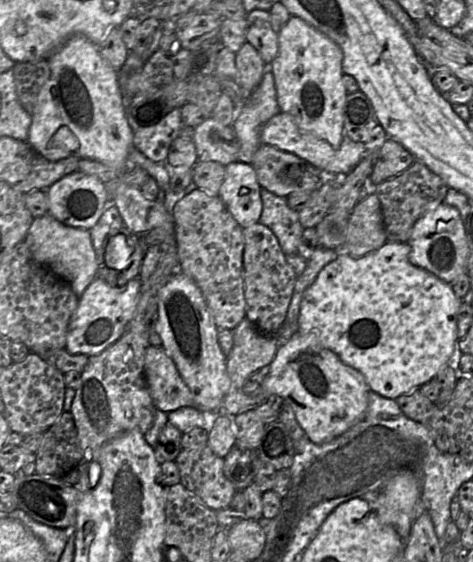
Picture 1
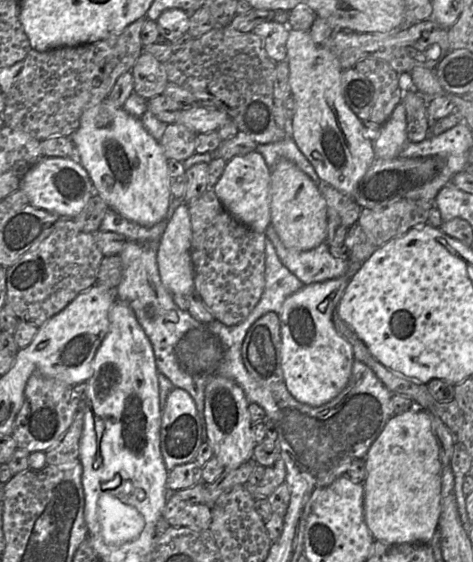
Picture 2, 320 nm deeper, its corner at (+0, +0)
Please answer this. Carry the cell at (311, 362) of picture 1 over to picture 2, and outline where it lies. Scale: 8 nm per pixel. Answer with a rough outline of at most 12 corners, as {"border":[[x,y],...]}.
{"border":[[362,230],[344,275],[306,284],[279,313],[288,391],[320,407],[355,360],[333,315],[377,248]]}

